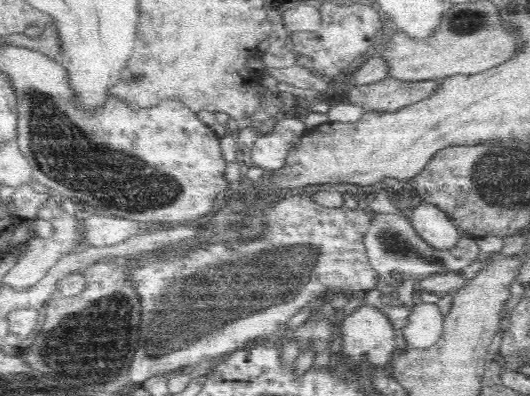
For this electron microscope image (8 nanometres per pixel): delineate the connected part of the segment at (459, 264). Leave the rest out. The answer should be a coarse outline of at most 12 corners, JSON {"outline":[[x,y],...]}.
{"outline":[[374,213],[363,243],[391,289],[484,258],[462,233],[449,251],[410,218]]}

